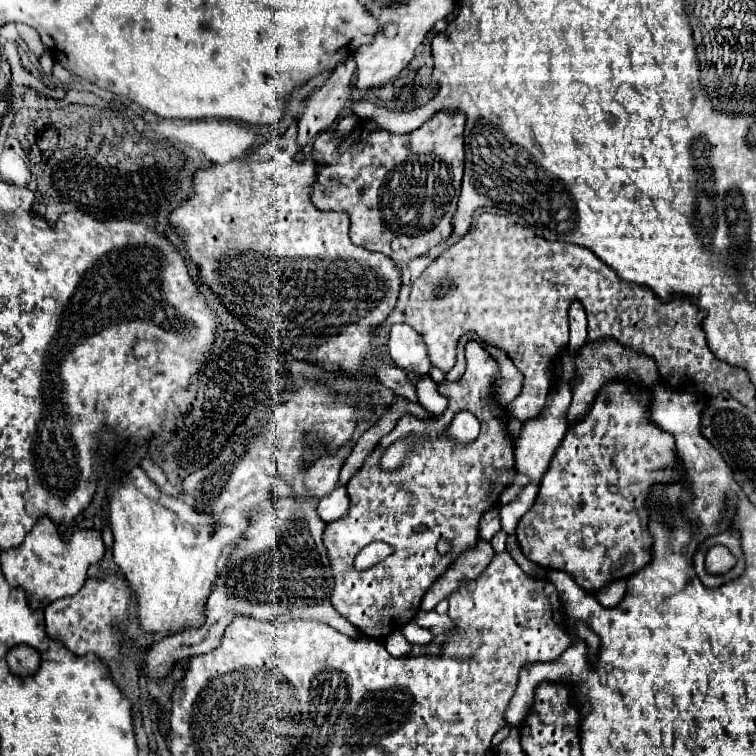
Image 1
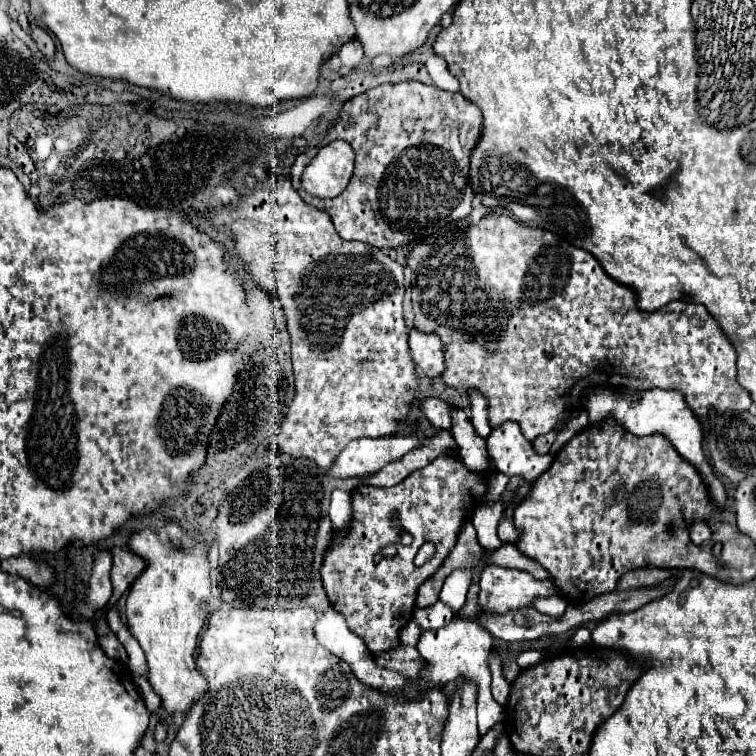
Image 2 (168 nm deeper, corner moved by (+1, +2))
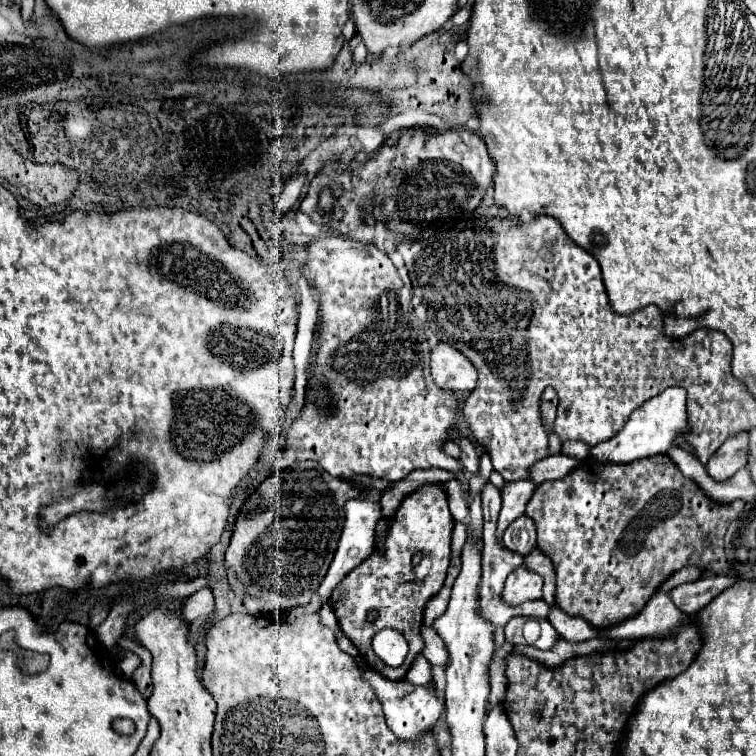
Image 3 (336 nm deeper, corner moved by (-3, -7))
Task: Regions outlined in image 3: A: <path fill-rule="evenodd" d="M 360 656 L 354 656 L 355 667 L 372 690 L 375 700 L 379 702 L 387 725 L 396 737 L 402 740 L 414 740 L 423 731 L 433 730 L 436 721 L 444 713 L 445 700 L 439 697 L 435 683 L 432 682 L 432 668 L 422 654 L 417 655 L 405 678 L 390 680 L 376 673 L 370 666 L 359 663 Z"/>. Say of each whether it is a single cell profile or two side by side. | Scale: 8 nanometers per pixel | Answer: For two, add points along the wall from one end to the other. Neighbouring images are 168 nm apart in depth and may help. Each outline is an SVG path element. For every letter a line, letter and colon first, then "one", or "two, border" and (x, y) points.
A: two, border (403, 678), (414, 684), (432, 683)

